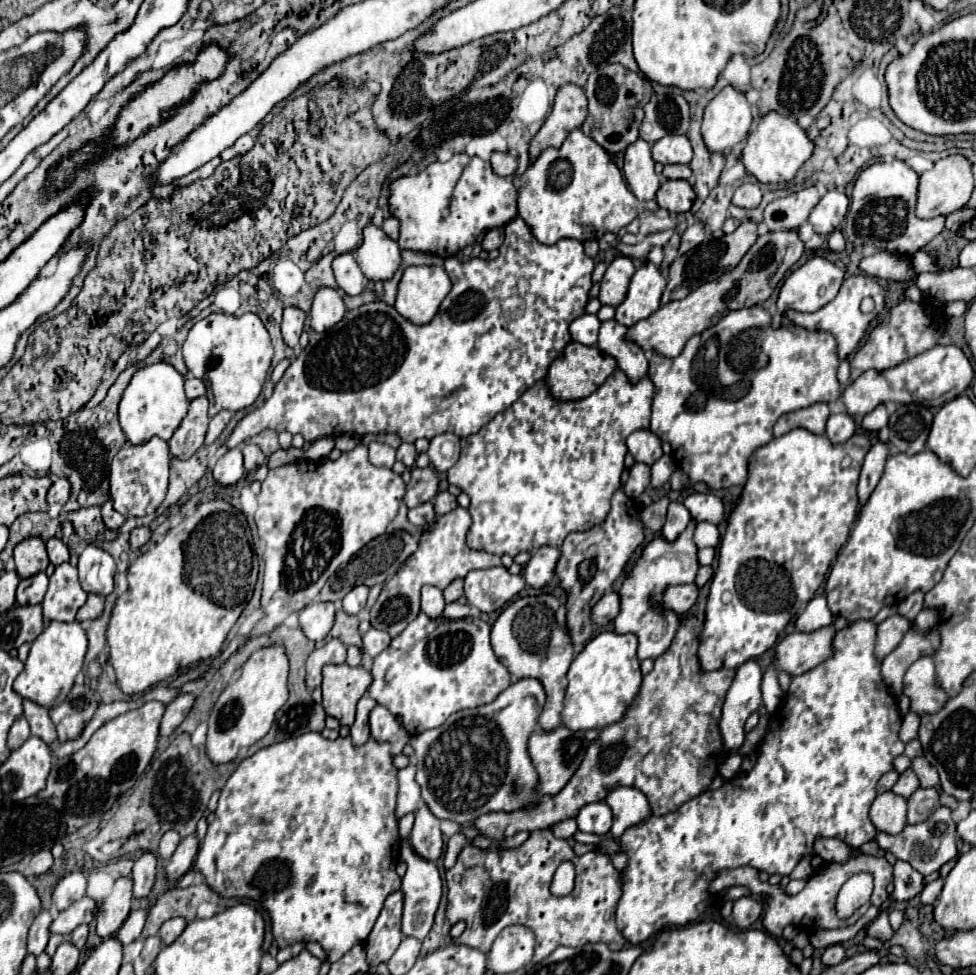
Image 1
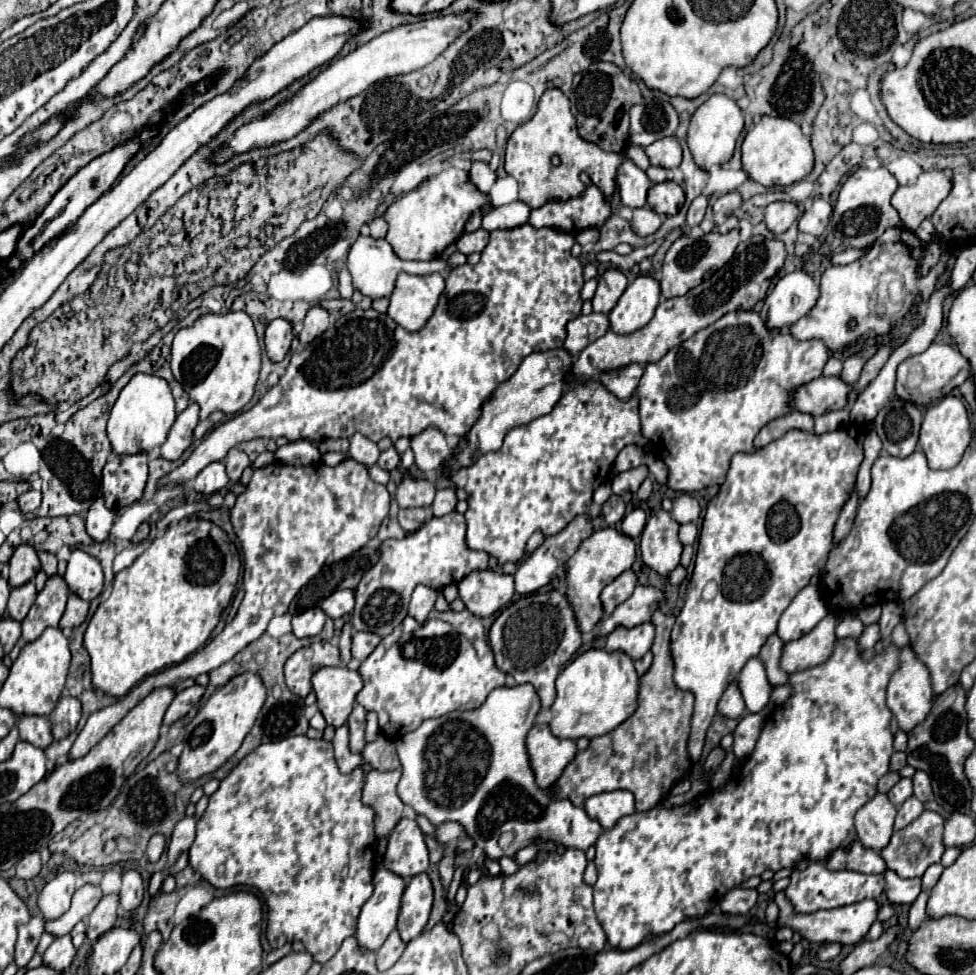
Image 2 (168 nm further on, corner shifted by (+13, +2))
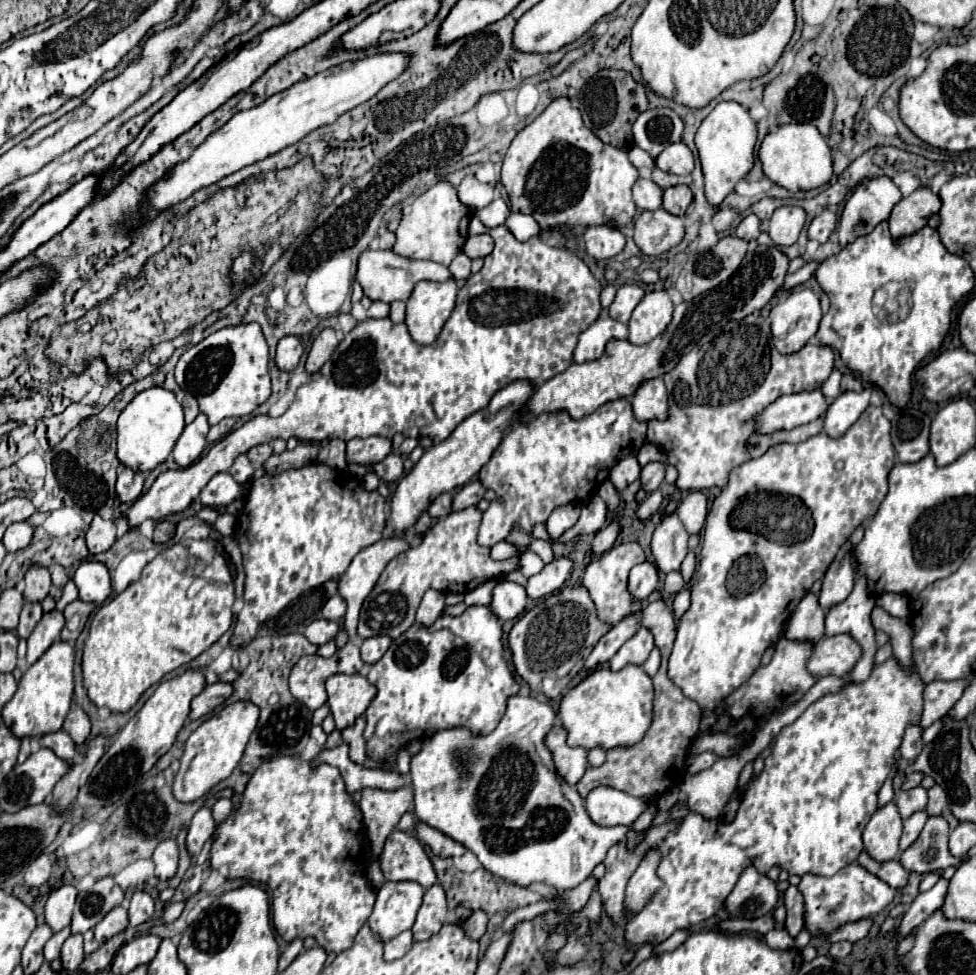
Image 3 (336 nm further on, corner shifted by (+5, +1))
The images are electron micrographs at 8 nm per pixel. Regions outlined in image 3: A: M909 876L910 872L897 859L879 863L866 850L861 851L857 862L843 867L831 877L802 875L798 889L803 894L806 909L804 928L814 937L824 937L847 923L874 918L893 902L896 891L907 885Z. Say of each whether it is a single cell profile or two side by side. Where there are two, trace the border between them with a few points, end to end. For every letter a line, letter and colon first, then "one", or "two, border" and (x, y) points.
A: two, border (856, 862), (870, 872), (873, 872), (896, 890)

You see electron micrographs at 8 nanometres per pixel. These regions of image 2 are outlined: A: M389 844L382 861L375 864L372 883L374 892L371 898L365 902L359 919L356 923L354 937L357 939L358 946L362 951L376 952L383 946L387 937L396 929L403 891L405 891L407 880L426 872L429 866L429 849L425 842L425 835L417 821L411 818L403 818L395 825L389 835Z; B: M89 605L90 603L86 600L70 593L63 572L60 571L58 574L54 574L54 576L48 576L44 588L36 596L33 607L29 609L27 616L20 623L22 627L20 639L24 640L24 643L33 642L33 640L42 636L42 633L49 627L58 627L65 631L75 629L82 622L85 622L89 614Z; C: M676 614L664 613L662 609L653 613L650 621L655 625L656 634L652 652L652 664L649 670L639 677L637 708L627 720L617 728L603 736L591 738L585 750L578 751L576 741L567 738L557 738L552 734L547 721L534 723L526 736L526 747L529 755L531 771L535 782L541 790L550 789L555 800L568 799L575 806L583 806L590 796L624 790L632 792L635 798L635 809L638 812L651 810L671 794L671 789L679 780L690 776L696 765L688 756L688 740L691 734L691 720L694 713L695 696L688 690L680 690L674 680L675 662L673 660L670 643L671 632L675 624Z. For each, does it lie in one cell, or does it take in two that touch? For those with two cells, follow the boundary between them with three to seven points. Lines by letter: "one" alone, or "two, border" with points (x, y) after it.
A: two, border (382, 860), (389, 870), (406, 880)
B: two, border (70, 593), (64, 610), (58, 626)
C: two, border (577, 750), (563, 769), (550, 788)

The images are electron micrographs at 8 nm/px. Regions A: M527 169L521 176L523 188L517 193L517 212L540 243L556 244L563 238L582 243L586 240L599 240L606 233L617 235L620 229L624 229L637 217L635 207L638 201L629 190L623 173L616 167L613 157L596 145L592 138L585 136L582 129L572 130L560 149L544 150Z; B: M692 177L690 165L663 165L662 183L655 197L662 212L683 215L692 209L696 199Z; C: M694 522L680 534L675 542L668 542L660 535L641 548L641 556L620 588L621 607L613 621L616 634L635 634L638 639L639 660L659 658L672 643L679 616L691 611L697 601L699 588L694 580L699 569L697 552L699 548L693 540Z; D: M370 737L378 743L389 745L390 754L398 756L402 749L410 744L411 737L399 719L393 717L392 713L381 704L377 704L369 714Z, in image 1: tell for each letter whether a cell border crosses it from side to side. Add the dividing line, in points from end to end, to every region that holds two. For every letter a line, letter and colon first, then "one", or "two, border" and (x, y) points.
A: one
B: two, border (662, 180), (685, 179), (691, 182)
C: two, border (693, 583), (671, 584), (661, 595), (659, 605), (664, 609), (671, 609), (679, 615)
D: one

